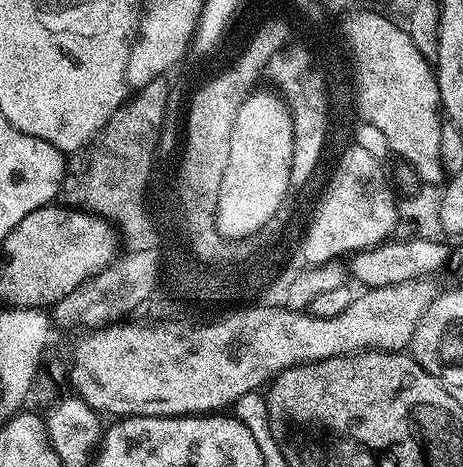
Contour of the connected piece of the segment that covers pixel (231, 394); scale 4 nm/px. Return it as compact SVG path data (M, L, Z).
M415 281L409 283L389 284L385 287L373 286L364 289L362 293L355 297L349 304L349 308L345 308L345 312L341 312L337 316L329 316L328 318L312 318L310 313L303 310L282 310L279 307L263 307L260 310L251 308L250 313L243 310L235 310L225 317L221 322L211 322L208 326L196 324L191 329L175 329L172 325L167 324L161 327L131 327L124 325L120 330L111 330L110 333L99 334L98 337L88 339L84 337L81 344L77 346L76 351L79 354L79 370L76 371L76 381L74 391L78 397L83 399L85 404L89 404L91 409L100 415L115 414L111 416L153 416L154 418L177 418L180 416L206 416L212 412L222 411L224 408L230 407L241 396L245 396L245 392L250 390L259 390L266 387L275 375L281 373L282 370L288 370L290 366L299 366L302 362L320 362L321 360L329 360L330 358L341 358L349 354L358 354L369 350L381 350L384 352L403 352L411 345L411 337L415 331L415 326L419 323L419 317L427 310L433 297L433 290L427 287L426 281Z

